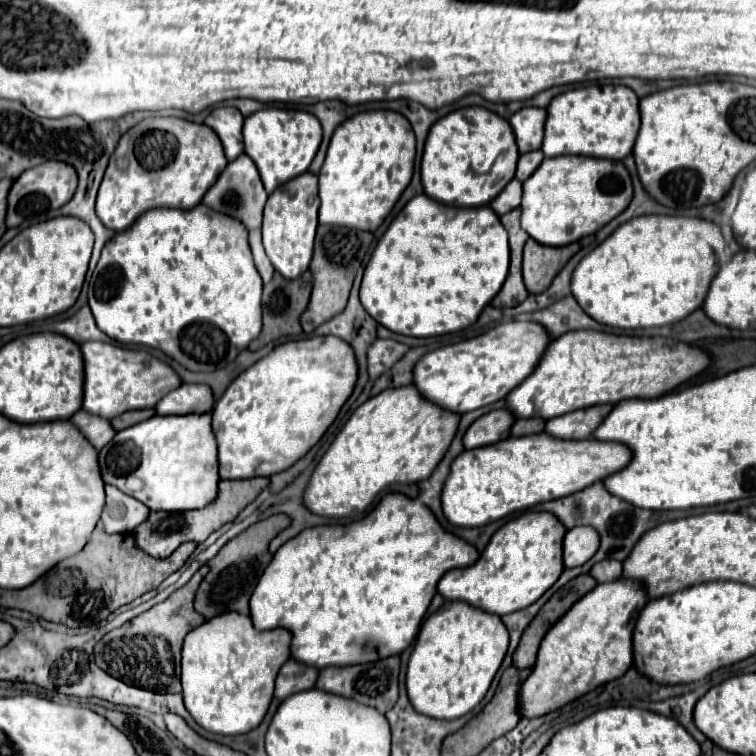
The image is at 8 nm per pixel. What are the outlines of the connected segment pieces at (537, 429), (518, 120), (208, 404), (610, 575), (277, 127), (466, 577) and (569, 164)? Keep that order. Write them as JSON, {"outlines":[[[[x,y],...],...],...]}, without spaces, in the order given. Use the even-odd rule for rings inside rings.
{"outlines":[[[[517,419],[511,427],[511,437],[523,437],[523,435],[533,435],[541,433],[545,427],[543,419]]],[[[523,107],[509,119],[515,139],[517,139],[519,153],[529,153],[529,151],[541,149],[545,117],[547,117],[545,109]]],[[[181,385],[169,395],[165,395],[155,413],[175,415],[175,413],[207,413],[213,407],[213,395],[207,385]]],[[[605,559],[605,561],[595,563],[589,573],[597,579],[597,583],[613,581],[613,579],[619,579],[623,575],[623,563],[615,561],[615,559]]],[[[269,107],[245,119],[243,137],[245,137],[245,153],[255,161],[265,191],[273,193],[279,185],[287,183],[297,175],[303,175],[309,169],[321,143],[321,123],[315,115],[307,111]]],[[[523,513],[505,523],[489,541],[481,557],[463,569],[451,569],[437,585],[447,601],[465,601],[493,615],[509,615],[533,605],[561,575],[565,527],[553,513]]],[[[553,157],[543,159],[541,167],[523,183],[521,227],[543,245],[563,247],[581,237],[597,233],[615,219],[633,197],[631,177],[621,161],[593,157]]]]}

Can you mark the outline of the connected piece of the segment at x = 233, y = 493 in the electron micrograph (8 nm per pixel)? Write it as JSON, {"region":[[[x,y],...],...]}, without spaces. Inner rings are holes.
{"region":[[[253,477],[253,479],[243,479],[243,481],[221,481],[219,483],[219,493],[217,497],[203,509],[197,511],[183,511],[183,513],[165,513],[165,511],[151,511],[149,519],[133,531],[137,547],[145,549],[151,557],[163,559],[169,557],[179,545],[187,541],[203,543],[213,531],[217,531],[221,525],[233,521],[241,509],[245,509],[265,487],[269,485],[267,477]]]}

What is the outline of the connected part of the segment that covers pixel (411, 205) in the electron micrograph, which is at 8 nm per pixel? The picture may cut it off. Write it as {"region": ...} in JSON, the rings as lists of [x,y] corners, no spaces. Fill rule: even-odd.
{"region":[[[415,195],[379,239],[363,275],[361,305],[393,333],[435,337],[473,325],[509,271],[507,231],[491,207],[457,209]]]}

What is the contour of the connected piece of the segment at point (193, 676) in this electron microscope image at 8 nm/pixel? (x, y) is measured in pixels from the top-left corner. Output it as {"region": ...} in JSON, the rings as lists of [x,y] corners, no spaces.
{"region":[[[239,613],[217,615],[199,625],[195,631],[187,633],[181,652],[181,683],[185,709],[191,713],[195,723],[205,731],[219,735],[241,735],[255,729],[263,721],[273,699],[277,671],[289,659],[289,643],[291,633],[287,629],[257,631],[251,625],[251,619]]]}

